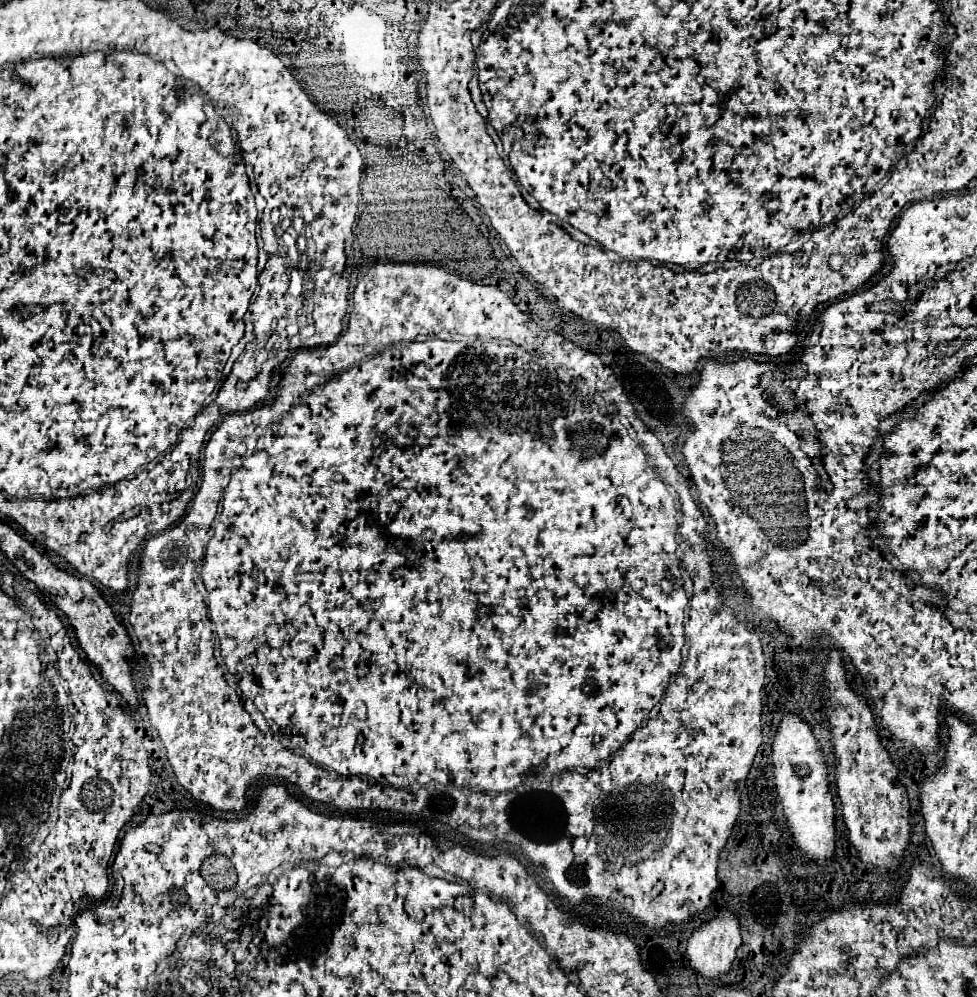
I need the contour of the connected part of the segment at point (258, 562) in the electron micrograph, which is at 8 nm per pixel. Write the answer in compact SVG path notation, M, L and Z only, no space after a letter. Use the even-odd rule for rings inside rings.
M375 263L375 265L371 265L371 267L369 267L369 269L367 269L367 273L365 273L365 275L363 275L363 277L359 277L359 281L357 281L357 285L355 285L355 291L353 291L353 297L351 297L351 305L353 305L353 307L351 307L351 313L349 313L349 317L353 317L353 319L349 319L349 325L347 325L347 329L345 329L345 333L343 333L343 335L341 335L341 337L339 337L339 339L337 339L337 343L333 343L333 344L331 344L331 345L329 345L329 346L327 346L327 347L321 347L321 349L318 349L318 348L315 348L315 349L305 349L305 350L303 350L303 351L301 351L301 353L297 353L297 355L295 355L295 356L294 356L294 358L293 358L293 360L292 360L292 361L291 361L291 365L289 365L289 367L286 367L286 368L285 368L285 369L284 369L284 371L283 371L283 379L282 379L282 380L281 380L281 382L280 382L280 384L279 384L279 387L280 387L280 388L281 388L281 391L279 391L279 393L277 393L277 394L276 394L276 396L275 396L275 397L274 397L274 398L273 398L273 399L271 399L271 401L268 401L268 402L266 402L266 403L265 403L265 404L264 404L264 405L262 405L262 406L260 406L260 407L256 407L256 408L253 408L253 409L251 409L251 410L249 410L249 411L247 411L247 413L232 413L232 414L227 414L227 415L226 415L226 416L225 416L225 417L224 417L224 418L223 418L223 419L222 419L222 421L221 421L221 423L220 423L220 424L219 424L219 427L217 427L217 429L215 429L215 433L213 433L213 435L211 435L211 439L209 439L209 441L207 441L207 447L205 447L205 459L204 459L204 449L203 449L203 453L199 453L199 455L200 455L200 456L199 456L199 463L198 463L198 467L199 467L199 469L200 469L200 470L201 470L201 472L200 472L200 470L199 470L199 473L201 473L201 474L200 474L200 475L199 475L199 479L198 479L198 482L197 482L197 487L195 487L195 493L194 493L194 495L195 495L195 497L194 497L194 495L193 495L193 497L192 497L192 499L193 499L193 503L191 503L191 502L192 502L192 499L191 499L191 501L190 501L190 502L189 502L189 503L188 503L188 504L187 504L187 507L186 507L186 509L185 509L185 513L184 513L184 515L183 515L183 516L182 516L182 517L181 517L181 518L180 518L180 519L179 519L179 520L177 520L177 521L176 521L176 522L175 522L175 523L174 523L174 524L173 524L173 525L171 525L171 529L167 529L167 531L165 531L165 533L163 533L163 535L161 535L161 532L159 532L159 535L150 535L150 537L148 537L148 538L147 538L147 539L146 539L146 540L145 540L145 542L146 542L146 541L147 541L147 540L148 540L148 539L149 539L149 538L151 538L151 539L149 539L149 541L147 541L147 543L145 543L145 547L143 547L143 551L141 551L141 557L139 557L139 563L141 563L141 571L139 571L139 579L137 579L137 589L135 589L135 593L133 593L133 603L131 603L131 615L129 615L129 623L131 623L131 625L133 625L133 629L135 629L135 635L137 635L137 639L139 639L139 647L141 647L141 651L143 651L143 655L145 655L145 657L147 657L147 661L149 661L149 667L151 667L151 675L149 675L149 677L147 677L147 685L145 685L145 689L143 689L143 698L142 698L142 690L141 690L141 694L140 694L140 691L137 691L137 695L139 695L139 697L138 697L138 699L139 699L139 707L138 707L138 708L137 708L137 709L135 709L135 710L131 710L131 709L129 709L129 711L133 711L133 713L141 713L141 712L140 712L140 711L141 711L141 710L142 710L142 706L143 706L143 703L144 703L144 705L145 705L145 712L146 712L146 715L142 715L142 713L141 713L141 717L145 717L145 721L147 721L147 737L151 737L151 739L154 739L154 740L156 740L156 741L153 741L153 744L154 744L154 746L153 746L153 747L154 747L154 748L152 748L152 749L151 749L151 750L150 750L150 751L149 751L149 759L151 759L151 757L153 757L153 755L155 755L155 753L159 753L159 751L161 751L161 753L165 753L165 757L169 757L169 763L171 763L171 767L173 767L173 771L175 771L175 775L177 775L177 781L179 781L179 783L181 783L181 785L183 785L183 787L185 787L185 789L187 789L187 791L189 791L189 793L191 793L191 795L193 795L193 797L195 797L195 799L199 799L199 801L203 801L203 803L207 803L207 805L211 805L211 807L213 807L213 809L219 809L219 811L243 811L243 809L245 809L245 807L247 807L247 787L249 787L249 783L251 783L251 781L253 781L253 779L255 779L255 777L261 777L261 775L267 775L267 777L269 777L269 775L271 775L271 777L275 777L275 775L277 775L277 777L283 777L283 779L287 779L287 781L291 781L291 783L295 783L295 785L297 785L297 787L299 787L299 789L301 789L301 791L303 791L303 793L305 793L305 795L307 795L307 797L309 797L309 799L313 799L313 801L319 801L319 803L327 803L327 805L333 805L333 807L339 807L339 809L349 809L349 807L369 807L369 809L378 809L378 810L389 810L389 811L397 811L397 812L402 812L402 813L417 813L417 815L423 815L423 817L425 817L425 813L427 813L427 817L433 817L433 819L437 819L437 821L441 821L441 823L447 823L447 825L449 825L449 827L453 827L453 829L457 829L457 831L461 831L461 833L463 833L463 835L465 835L465 837L467 837L467 839L469 839L469 841L475 841L475 843L487 843L487 845L499 845L499 843L515 843L515 845L519 845L519 847L521 847L521 849L523 849L523 851L525 851L525 855L527 855L527 857L531 857L531 859L533 859L533 863L535 863L535 865L541 865L541 867L543 867L543 871L545 871L545 877L547 877L547 879L551 879L551 881L553 881L553 885L555 885L555 887L557 887L557 891L559 891L559 893L561 893L561 895L563 895L563 897L565 897L565 899L569 899L569 901L571 901L571 903L573 903L573 905L581 905L581 903L583 903L583 901L593 901L593 903L595 903L595 905L605 905L605 907L609 907L609 906L611 906L611 900L612 900L612 904L616 904L616 905L625 905L625 911L626 911L626 912L627 912L627 913L628 913L628 914L630 914L630 915L631 915L631 916L633 916L633 917L635 917L635 919L637 919L637 921L641 921L641 923L643 923L643 925L647 925L647 927L651 927L651 929L657 929L657 931L661 931L661 929L665 929L665 927L667 927L667 925L681 925L681 923L687 923L687 921L689 921L689 919L691 919L691 917L695 917L695 915L701 915L701 913L703 913L703 911L705 911L705 909L707 909L707 907L709 907L709 905L711 905L711 897L713 897L713 893L715 893L715 889L717 889L717 887L719 887L719 879L717 879L717 867L719 867L719 857L721 857L721 851L723 851L723 847L725 847L725 843L727 843L727 839L729 839L729 835L731 835L731 831L733 831L733 825L735 825L735 819L737 819L737 815L739 815L739 805L741 805L741 789L743 789L743 785L741 785L741 783L745 783L745 779L747 779L747 775L749 775L749 769L751 769L751 765L753 765L753 759L755 759L755 753L757 753L757 749L759 749L759 745L761 745L761 687L763 687L763 681L765 681L765 667L763 667L763 665L765 665L765 659L763 659L763 651L761 651L761 639L759 639L759 635L757 635L757 633L755 633L755 631L753 631L753 629L749 629L749 625L747 625L747 621L745 621L745 615L743 615L743 613L741 613L741 611L739 611L739 613L730 613L730 612L727 612L727 609L725 609L725 603L723 603L723 595L727 595L727 590L729 590L729 581L723 581L723 585L721 585L721 581L719 581L719 579L717 579L717 573L715 573L715 571L713 571L713 569L711 569L711 563L713 563L713 559L711 559L711 555L709 555L709 553L707 553L707 549L709 549L709 545L705 545L705 539L679 539L679 545L681 545L681 547L687 547L687 555L691 555L691 557L689 557L689 559L695 559L695 569L699 569L699 579L703 579L703 581L701 581L701 587L697 587L697 589L695 589L695 593L693 593L693 597L691 597L691 599L687 599L687 591L685 591L685 589L683 589L683 579L681 579L681 565L679 565L679 559L677 559L677 555L675 555L675 549L677 549L677 541L675 541L675 537L673 537L673 535L677 535L677 527L679 527L679 525L677 525L677 519L675 519L675 513L677 513L677 511L675 511L675 505L673 505L673 497L671 497L671 495L675 495L675 493L677 493L677 489L679 489L679 487L689 487L689 481L687 481L687 479L685 479L685 477L683 477L683 475L681 475L681 473L679 473L679 471L678 471L678 470L677 470L677 468L676 468L676 466L675 466L675 464L674 464L674 463L673 463L673 461L672 461L672 460L671 460L671 459L670 459L670 458L669 458L669 457L668 457L668 455L667 455L667 454L666 454L666 452L665 452L665 450L664 450L664 446L663 446L663 443L662 443L662 442L661 442L661 441L660 441L660 440L659 440L659 439L658 439L658 438L657 438L657 437L656 437L656 436L655 436L655 434L654 434L654 433L653 433L653 432L652 432L652 431L649 431L649 429L647 429L647 427L645 427L645 423L643 423L643 421L641 421L641 419L639 419L639 417L637 417L637 413L635 413L635 409L633 409L633 405L631 405L631 403L629 403L629 399L627 399L627 393L625 393L625 389L623 389L623 385L621 385L621 383L619 383L619 381L617 381L617 377L615 377L615 373L613 373L613 371L611 371L611 369L609 369L609 367L607 367L607 365L605 365L605 363L603 363L603 361L601 361L601 359L599 359L599 357L597 357L597 355L593 355L593 353L589 353L589 351L583 351L583 349L579 349L579 347L577 347L577 345L573 345L573 343L571 343L571 341L569 341L569 339L563 339L563 337L561 337L561 335L535 335L535 343L523 343L523 347L519 347L519 343L503 343L503 341L511 341L511 299L509 299L509 297L507 297L507 295L505 295L505 293L503 293L503 291L501 291L501 289L499 289L499 287L495 287L495 285L479 285L479 283L475 283L475 281L469 281L469 279L463 279L463 277L457 277L457 275L453 275L453 273L447 273L447 271L445 271L445 269L439 269L439 267L429 267L429 265L419 265L419 263L395 263L395 275L393 275L393 263ZM222 498L223 498L223 513L221 513L221 517L219 517L219 523L217 523L217 529L215 529L215 535L213 535L213 539L211 539L211 538L212 538L212 533L213 533L213 532L211 532L211 523L213 523L213 521L214 521L214 520L215 520L215 518L216 518L216 515L217 515L217 508L218 508L218 505L219 505L219 503L220 503L220 501L221 501L221 500L222 500ZM201 561L203 561L203 581L205 581L205 587L207 587L207 605L205 605L205 597L203 597L203 593L199 593L199 591L197 591L197 585L195 585L195 573L197 573L197 567L199 567L199 563L201 563ZM685 605L687 605L687 611L685 611L685 615L687 615L687 619L685 619L685 631L683 631L683 609L685 609ZM207 607L209 607L209 615L211 615L211 621L213 621L213 627L215 627L215 633L217 633L217 637L219 637L219 649L221 649L221 655L223 655L223 659L225 659L225 665L227 665L227 671L229 671L229 673L231 673L231 675L233 675L233 679L235 679L235 681L237 681L237 687L239 687L239 689L241 689L241 693L243 693L243 697L247 697L247 699L251 699L251 701L253 701L253 705L255 705L255 707L257 707L257 709L259 709L259 711L261 711L261 713L263 713L263 717L265 717L265 719L267 719L267 723L269 723L269 727L271 727L271 729L273 729L273 733L281 733L281 735L285 735L285 737L287 737L287 739L289 739L289 741L291 741L291 745L293 745L293 749L295 749L295 751L299 751L299 753L303 753L303 755L307 755L307 757L311 757L311 759L313 759L313 761L311 761L311 759L307 759L307 757L303 757L303 755L297 755L297 753L293 753L293 751L291 751L291 749L287 749L287 747L283 747L283 743L281 743L281 741L279 741L279 739L273 739L273 735L271 735L271 733L263 733L263 731L261 731L261 729L259 729L259 727L257 727L257 725L255 725L255 721L253 721L253 719L251 719L251 715L249 715L249 713L247 713L247 711L245 711L245 703L243 703L243 697L241 697L241 695L239 695L239 693L237 693L237 689L235 689L235 687L231 687L231 685L229 685L229 683L227 683L227 679L225 679L225 673L223 673L223 667L221 667L221 665L219 665L219 663L217 663L217 659L215 659L215 637L213 637L213 629L211 629L211 621L209 621L209 619L207 619ZM577 837L585 837L585 839L587 839L587 849L585 849L585 851L583 851L583 853L581 853L581 855L575 855L575 853L573 853L573 841L575 841L575 839L577 839Z

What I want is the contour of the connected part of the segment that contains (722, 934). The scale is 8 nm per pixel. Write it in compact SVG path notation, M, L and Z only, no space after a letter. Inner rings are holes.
M719 913L713 921L705 923L691 935L687 955L697 973L715 981L731 971L739 945L741 935L737 919L731 913Z

